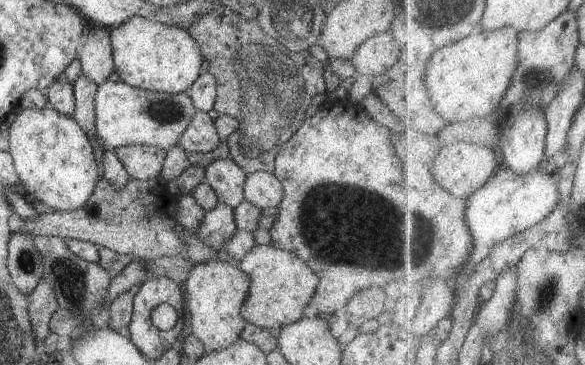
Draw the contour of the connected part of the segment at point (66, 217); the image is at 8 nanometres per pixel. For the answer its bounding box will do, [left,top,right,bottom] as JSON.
[19,175,187,261]

